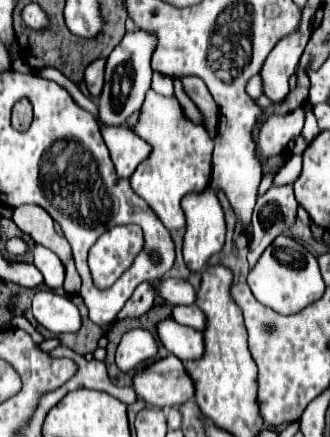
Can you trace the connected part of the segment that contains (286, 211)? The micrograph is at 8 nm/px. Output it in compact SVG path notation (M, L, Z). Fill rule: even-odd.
M282 185L282 187L270 187L262 197L258 197L254 215L252 215L252 237L250 237L250 247L248 247L248 263L254 267L254 263L260 259L262 251L282 233L286 233L294 223L296 223L296 209L298 203L294 199L292 185Z

